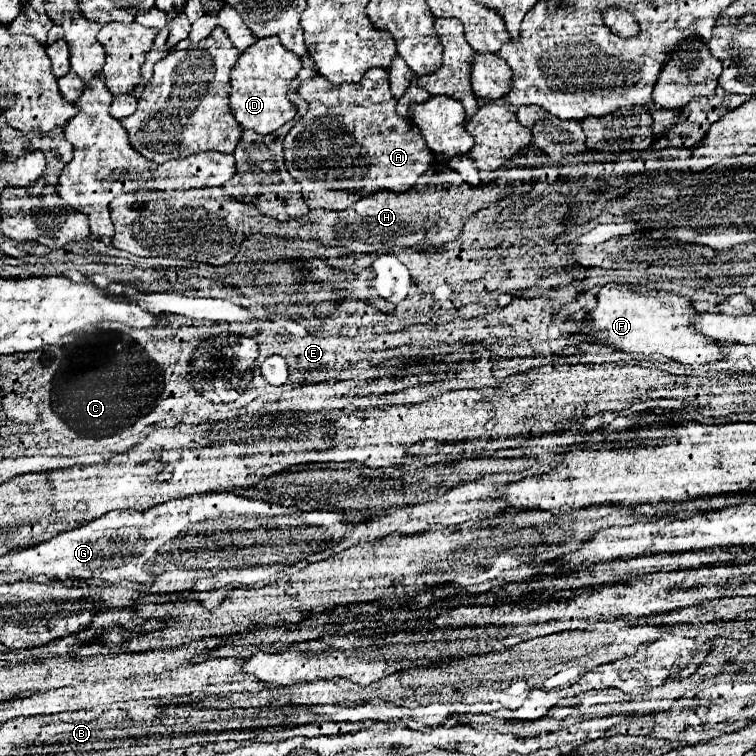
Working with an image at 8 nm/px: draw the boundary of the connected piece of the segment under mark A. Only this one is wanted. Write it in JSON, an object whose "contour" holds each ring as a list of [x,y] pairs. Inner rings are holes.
{"contour":[[[369,69],[369,73],[365,73],[365,77],[355,84],[333,85],[325,77],[315,77],[315,79],[305,81],[299,87],[299,93],[305,101],[309,101],[309,109],[303,117],[305,119],[317,117],[317,121],[299,119],[291,127],[291,131],[287,133],[287,137],[283,141],[285,165],[295,181],[333,179],[333,181],[321,181],[321,205],[315,209],[322,207],[331,211],[341,211],[352,205],[353,202],[379,190],[386,189],[396,193],[409,191],[415,185],[417,177],[431,167],[433,153],[427,149],[425,139],[421,137],[419,129],[415,129],[413,123],[409,125],[409,121],[405,117],[399,117],[395,111],[397,101],[391,95],[385,69]],[[339,153],[345,155],[343,157],[345,163],[341,163],[345,169],[341,169],[341,173],[349,173],[349,175],[343,175],[343,179],[339,177],[339,169],[337,169],[339,159],[335,157]],[[353,177],[369,177],[369,181],[353,181]]]}

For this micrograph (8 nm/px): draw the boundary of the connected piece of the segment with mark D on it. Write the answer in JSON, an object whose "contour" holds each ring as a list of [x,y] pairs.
{"contour":[[[277,37],[257,39],[247,51],[243,51],[237,63],[231,69],[231,113],[237,123],[255,133],[267,135],[277,131],[281,125],[291,121],[297,113],[297,107],[287,99],[289,85],[301,69],[301,59],[287,51]]]}

